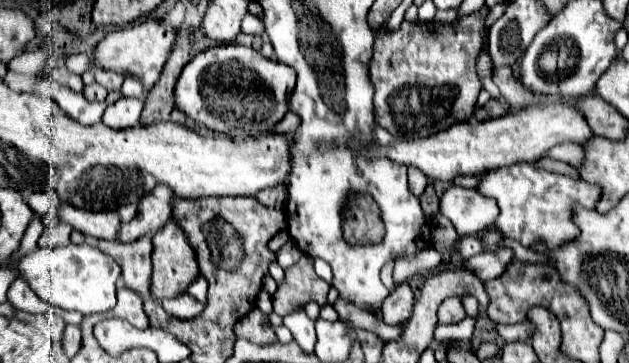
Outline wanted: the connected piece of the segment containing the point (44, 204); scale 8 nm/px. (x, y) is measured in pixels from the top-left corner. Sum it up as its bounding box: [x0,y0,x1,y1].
[29,192,59,216]

